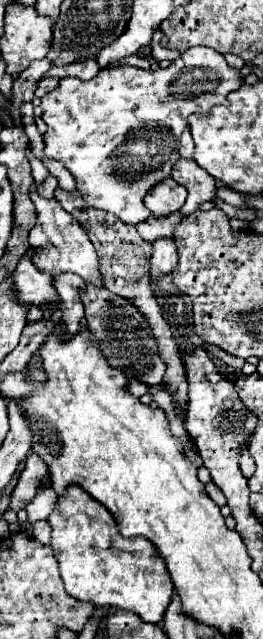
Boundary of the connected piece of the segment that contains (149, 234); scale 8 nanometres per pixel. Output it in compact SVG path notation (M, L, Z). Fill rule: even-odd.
M170 213L166 217L158 217L158 215L150 215L146 221L138 223L136 229L140 233L140 237L148 243L152 243L158 237L172 237L174 225L178 225L178 221L182 219L180 213Z

